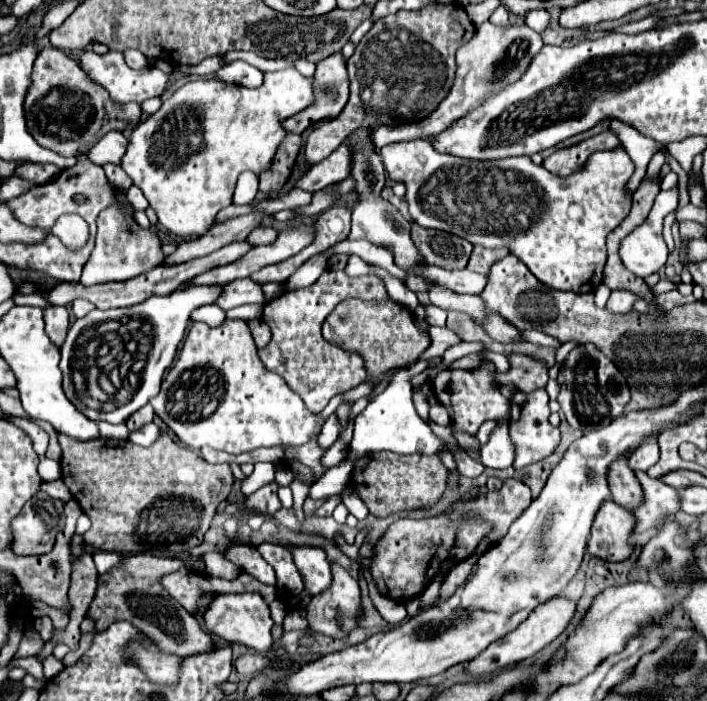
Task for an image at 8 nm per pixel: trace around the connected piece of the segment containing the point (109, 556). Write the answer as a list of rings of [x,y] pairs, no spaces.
[[[93,552],[93,560],[95,560],[95,566],[99,570],[99,574],[107,572],[107,568],[111,570],[123,556],[121,554],[113,554],[113,552]]]

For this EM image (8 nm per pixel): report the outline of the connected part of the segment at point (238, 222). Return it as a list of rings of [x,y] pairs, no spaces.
[[[253,212],[247,216],[229,218],[221,224],[215,224],[203,236],[189,238],[189,240],[181,242],[177,246],[177,250],[163,260],[163,266],[189,262],[193,258],[207,256],[207,254],[211,254],[211,252],[215,252],[215,250],[219,250],[219,248],[235,242],[235,240],[245,240],[249,236],[249,232],[261,222],[261,216],[263,216],[263,212]]]

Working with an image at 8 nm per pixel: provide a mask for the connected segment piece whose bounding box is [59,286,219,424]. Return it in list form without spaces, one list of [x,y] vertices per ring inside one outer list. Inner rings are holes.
[[[189,286],[183,292],[171,292],[167,296],[151,296],[149,300],[131,306],[131,308],[117,308],[117,310],[93,310],[89,312],[85,318],[75,320],[75,324],[69,328],[67,340],[61,348],[61,372],[63,372],[63,390],[67,394],[67,398],[77,406],[79,412],[83,412],[89,420],[95,422],[109,422],[109,424],[125,424],[125,420],[137,412],[141,406],[145,406],[153,396],[157,396],[163,376],[167,372],[167,368],[173,364],[179,342],[183,340],[185,328],[187,328],[187,320],[189,314],[203,306],[203,304],[211,304],[215,298],[219,296],[219,288],[217,286]],[[103,322],[119,322],[119,330],[117,330],[117,340],[135,340],[131,346],[131,362],[133,362],[133,370],[137,372],[137,388],[133,390],[133,396],[129,398],[127,404],[119,404],[119,406],[103,406],[99,404],[97,408],[89,408],[87,404],[83,404],[77,396],[75,384],[73,384],[73,358],[77,356],[77,348],[79,348],[79,336],[83,334],[83,330],[89,330],[97,324]]]

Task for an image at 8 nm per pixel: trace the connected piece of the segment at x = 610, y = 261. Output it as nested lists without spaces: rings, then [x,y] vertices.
[[[607,240],[607,264],[605,264],[605,284],[613,288],[625,288],[633,290],[635,294],[645,294],[645,300],[653,300],[653,294],[647,290],[649,286],[639,276],[633,276],[619,258],[619,242]]]

